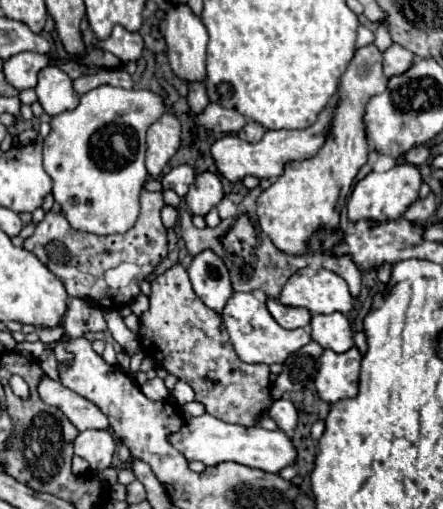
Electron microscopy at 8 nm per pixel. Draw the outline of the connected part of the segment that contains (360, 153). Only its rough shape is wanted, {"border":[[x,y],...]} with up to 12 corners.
{"border":[[364,45],[342,75],[324,147],[258,197],[260,227],[300,255],[338,227],[368,157],[362,111],[386,91]]}

